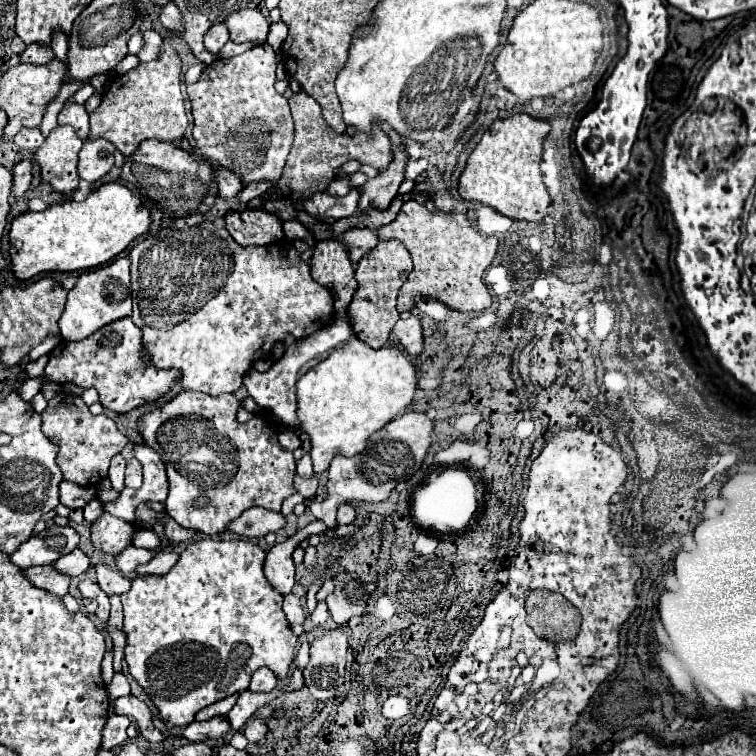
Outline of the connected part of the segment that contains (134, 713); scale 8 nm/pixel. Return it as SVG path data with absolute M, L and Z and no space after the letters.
M135 696L117 698L113 702L113 708L115 708L115 714L131 716L137 722L137 728L139 728L143 738L155 738L155 742L165 742L167 740L167 736L153 726L151 710L141 700L137 700Z

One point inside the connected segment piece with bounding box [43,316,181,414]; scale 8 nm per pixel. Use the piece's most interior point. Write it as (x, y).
(113, 361)

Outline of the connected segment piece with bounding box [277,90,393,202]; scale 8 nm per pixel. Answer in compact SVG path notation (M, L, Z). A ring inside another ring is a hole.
M299 90L289 98L291 116L295 122L295 140L291 146L291 152L287 156L287 164L283 168L281 178L277 180L277 188L283 192L283 196L291 202L307 200L317 192L326 191L333 182L333 176L337 168L341 168L347 160L359 160L361 164L371 164L377 170L387 168L391 154L391 140L381 130L379 124L373 124L371 134L355 132L355 134L337 134L331 130L331 126L325 122L321 114L321 106L315 98L311 98L307 92Z

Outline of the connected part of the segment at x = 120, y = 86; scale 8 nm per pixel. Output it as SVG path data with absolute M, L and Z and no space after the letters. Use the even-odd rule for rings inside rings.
M163 40L159 60L141 64L139 68L111 78L109 90L101 96L101 104L91 112L89 140L105 138L113 142L119 152L131 156L143 140L157 138L161 142L181 140L187 128L187 116L183 108L180 89L181 58L173 48L171 40Z

